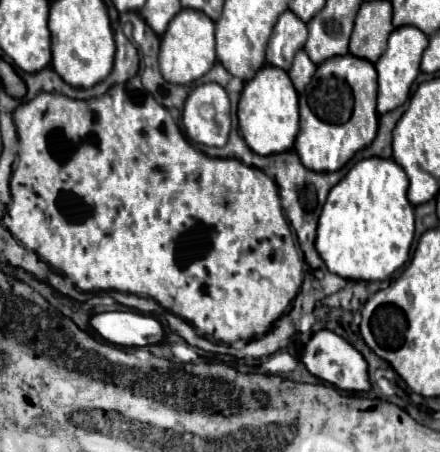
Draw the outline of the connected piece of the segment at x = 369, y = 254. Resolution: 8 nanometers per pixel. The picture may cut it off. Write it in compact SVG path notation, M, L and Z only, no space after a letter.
M367 158L333 186L319 216L315 248L329 272L345 280L387 280L409 260L415 232L413 206L407 200L409 180L395 160Z

